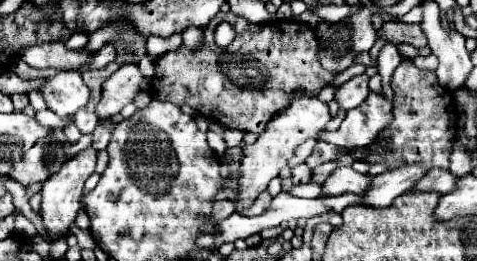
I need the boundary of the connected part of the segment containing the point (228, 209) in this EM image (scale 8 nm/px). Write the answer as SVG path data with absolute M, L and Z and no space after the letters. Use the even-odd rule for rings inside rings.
M232 200L214 202L210 218L212 218L212 220L224 220L224 218L228 218L230 214L234 214L234 210L236 210L236 208L234 208L234 202L232 202Z

